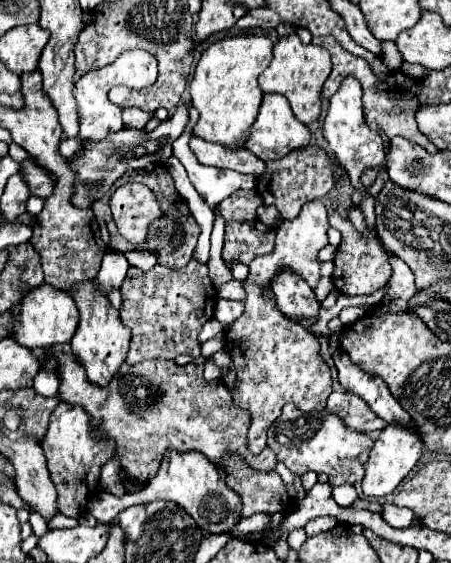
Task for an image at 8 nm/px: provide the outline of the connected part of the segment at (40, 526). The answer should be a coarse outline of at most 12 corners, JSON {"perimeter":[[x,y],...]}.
{"perimeter":[[30,512],[29,523],[34,534],[50,530],[45,519]]}

